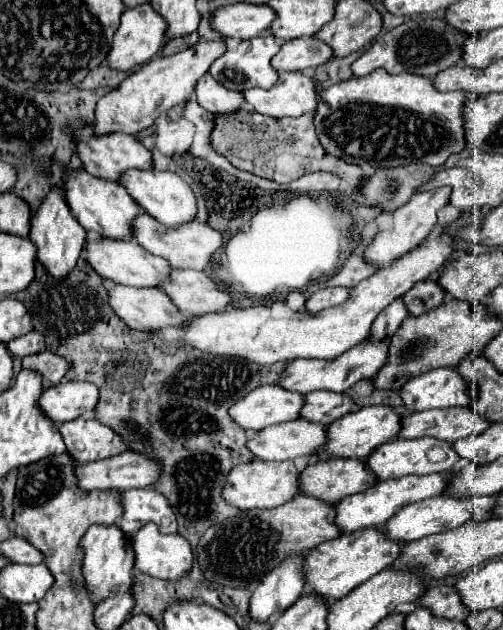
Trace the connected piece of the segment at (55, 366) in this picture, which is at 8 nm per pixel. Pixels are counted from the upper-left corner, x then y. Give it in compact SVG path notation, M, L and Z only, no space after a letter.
M46 349L46 351L40 351L36 355L24 357L22 367L40 371L42 379L44 379L44 389L48 389L48 387L62 381L62 377L72 369L72 363L68 363L68 359L64 359L64 357Z

